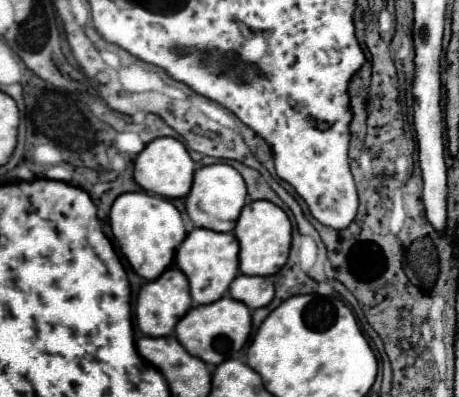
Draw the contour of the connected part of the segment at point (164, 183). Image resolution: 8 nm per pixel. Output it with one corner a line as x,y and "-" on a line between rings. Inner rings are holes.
174,137
154,139
152,143
146,145
146,149
136,157
136,163
134,163
134,179
136,179
136,183
146,193
160,195
160,197
166,197
166,199
186,197
188,191
192,189
194,171
196,171
196,163
188,155
182,141
178,141

